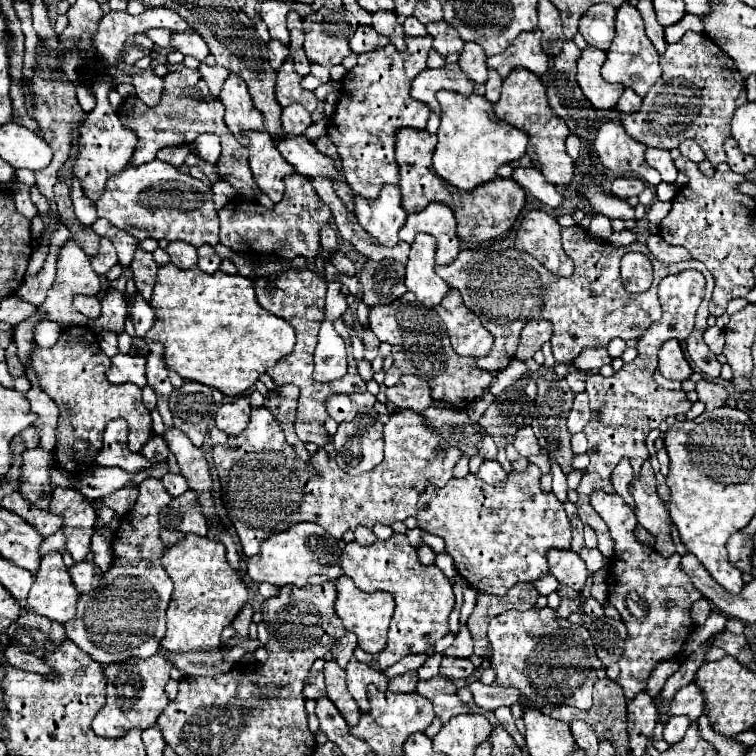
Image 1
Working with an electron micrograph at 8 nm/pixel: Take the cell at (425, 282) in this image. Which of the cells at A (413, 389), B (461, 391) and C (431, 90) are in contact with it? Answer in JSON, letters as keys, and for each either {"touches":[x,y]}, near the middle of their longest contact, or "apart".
{"A":"apart","B":{"touches":[419,300]},"C":"apart"}

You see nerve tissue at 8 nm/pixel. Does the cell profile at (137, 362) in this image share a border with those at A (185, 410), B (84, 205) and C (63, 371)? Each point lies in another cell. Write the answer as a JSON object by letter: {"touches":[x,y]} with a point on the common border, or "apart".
{"A":"apart","B":"apart","C":{"touches":[119,383]}}

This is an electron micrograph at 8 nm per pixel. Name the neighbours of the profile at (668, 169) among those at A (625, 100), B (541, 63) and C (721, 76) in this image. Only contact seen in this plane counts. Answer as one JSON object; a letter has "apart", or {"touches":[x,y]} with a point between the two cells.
{"A":"apart","B":"apart","C":{"touches":[658,147]}}

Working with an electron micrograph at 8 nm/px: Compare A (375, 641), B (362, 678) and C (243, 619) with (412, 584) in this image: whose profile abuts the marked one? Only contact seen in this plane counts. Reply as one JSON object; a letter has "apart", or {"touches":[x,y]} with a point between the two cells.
{"A":{"touches":[373,592]},"B":{"touches":[375,668]},"C":"apart"}

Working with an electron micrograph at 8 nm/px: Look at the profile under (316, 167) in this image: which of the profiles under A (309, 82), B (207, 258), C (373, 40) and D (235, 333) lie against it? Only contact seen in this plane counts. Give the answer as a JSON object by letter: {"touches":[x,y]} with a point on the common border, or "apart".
{"A":"apart","B":"apart","C":"apart","D":"apart"}

